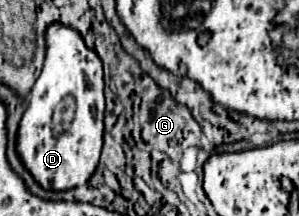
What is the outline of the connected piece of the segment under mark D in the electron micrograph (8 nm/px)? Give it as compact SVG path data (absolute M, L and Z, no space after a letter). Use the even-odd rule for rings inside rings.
M50 24L46 28L44 68L28 94L28 108L26 108L20 128L18 128L18 140L16 140L18 156L22 158L24 166L32 172L32 176L40 182L40 186L46 190L50 190L50 188L52 190L70 190L80 184L86 184L98 166L102 134L104 134L102 120L104 120L104 74L102 74L100 56L96 56L96 52L92 52L84 44L84 38L74 28L68 28L66 24ZM66 94L72 94L76 98L76 114L74 114L70 128L66 132L62 132L60 136L54 136L52 134L52 110Z

